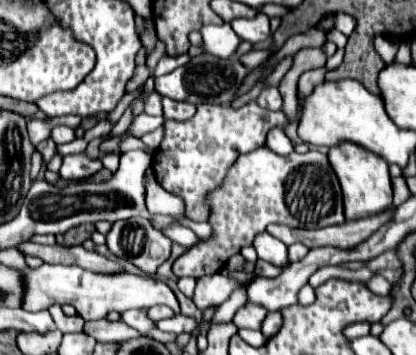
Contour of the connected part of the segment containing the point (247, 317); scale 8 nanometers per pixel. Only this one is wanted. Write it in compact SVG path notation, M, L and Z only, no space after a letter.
M247 302L245 306L241 306L241 308L235 312L233 324L235 324L237 328L253 328L253 330L259 330L265 314L267 314L267 310L263 310L263 306L255 306L255 304Z

